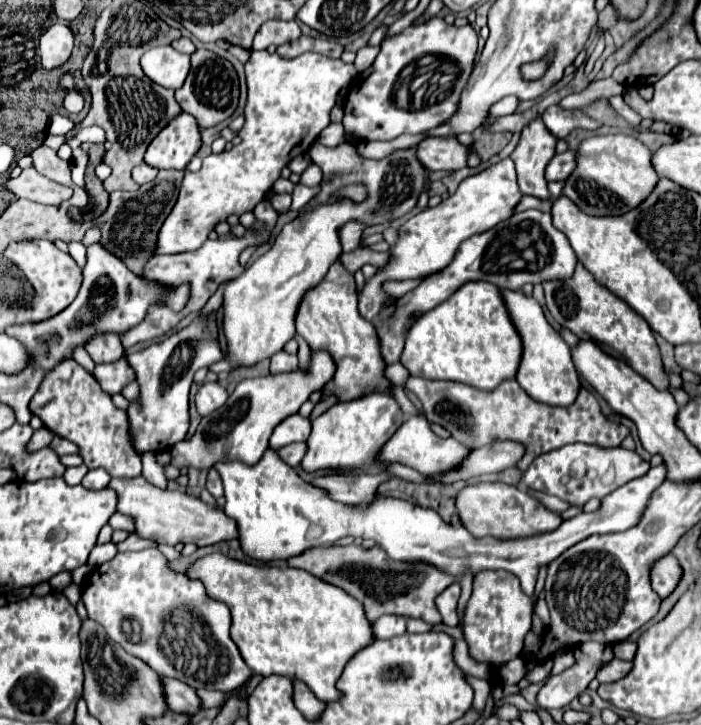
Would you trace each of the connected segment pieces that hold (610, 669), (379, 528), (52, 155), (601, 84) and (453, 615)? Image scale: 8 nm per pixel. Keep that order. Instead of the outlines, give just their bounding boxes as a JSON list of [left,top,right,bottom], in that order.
[[597,659,633,683],[213,449,665,599],[31,145,69,179],[559,77,623,109],[435,583,461,627]]

